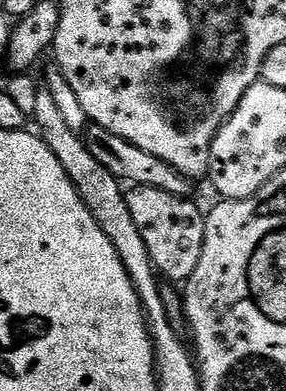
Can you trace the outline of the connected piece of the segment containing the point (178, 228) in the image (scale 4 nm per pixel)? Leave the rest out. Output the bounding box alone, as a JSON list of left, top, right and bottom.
[126,188,206,284]

